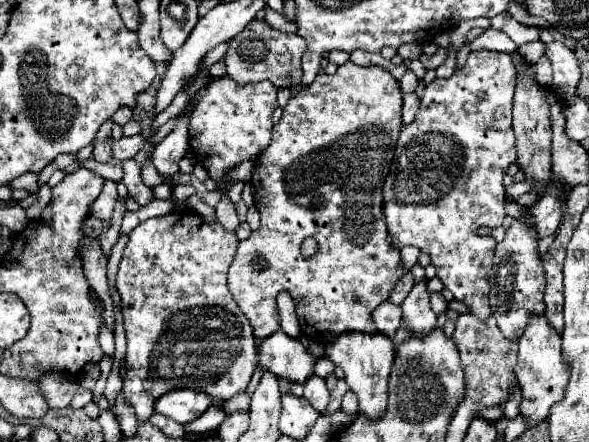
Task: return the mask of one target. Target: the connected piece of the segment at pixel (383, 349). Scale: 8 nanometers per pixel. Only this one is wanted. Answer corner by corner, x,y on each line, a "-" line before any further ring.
344,333
338,335
330,345
326,345
324,355
338,367
344,369
344,379
348,383
348,387
358,395
360,401
360,413
368,415
370,419
376,419
384,413
386,409
386,399
388,399
388,375
394,363
394,345
392,339
388,339
388,335
380,335
380,333

